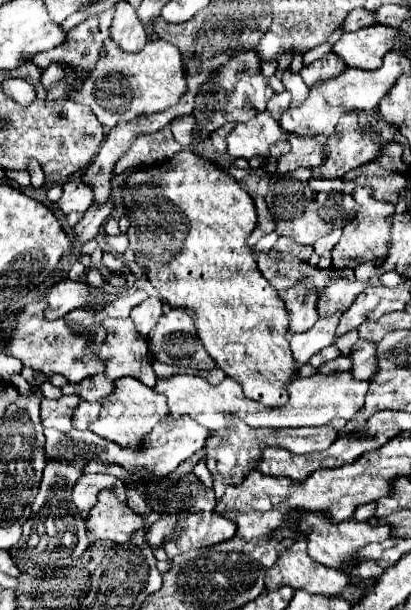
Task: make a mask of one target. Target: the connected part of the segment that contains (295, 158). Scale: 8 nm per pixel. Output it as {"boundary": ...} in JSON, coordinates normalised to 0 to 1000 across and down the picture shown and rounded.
{"boundary":[[[708,221],[708,248],[684,254],[674,264],[674,284],[698,284],[723,274],[771,274],[786,267],[786,234],[776,225],[737,228],[727,221]]]}

